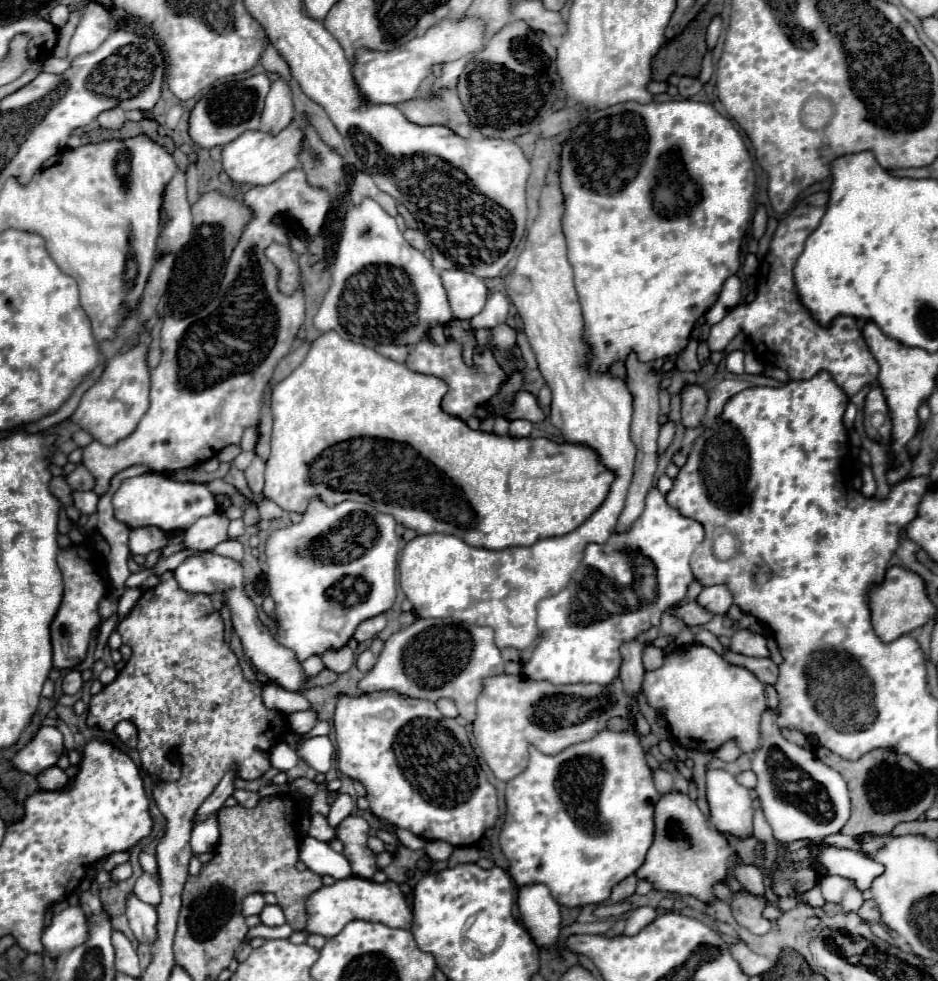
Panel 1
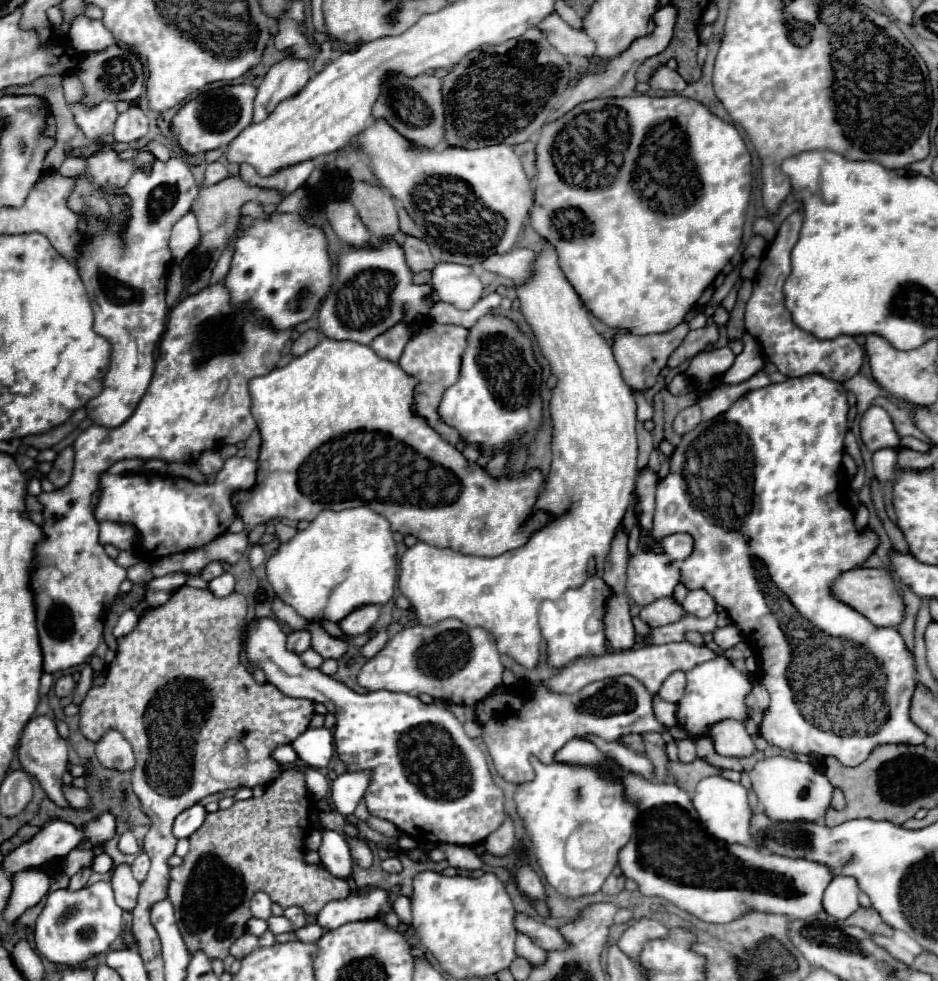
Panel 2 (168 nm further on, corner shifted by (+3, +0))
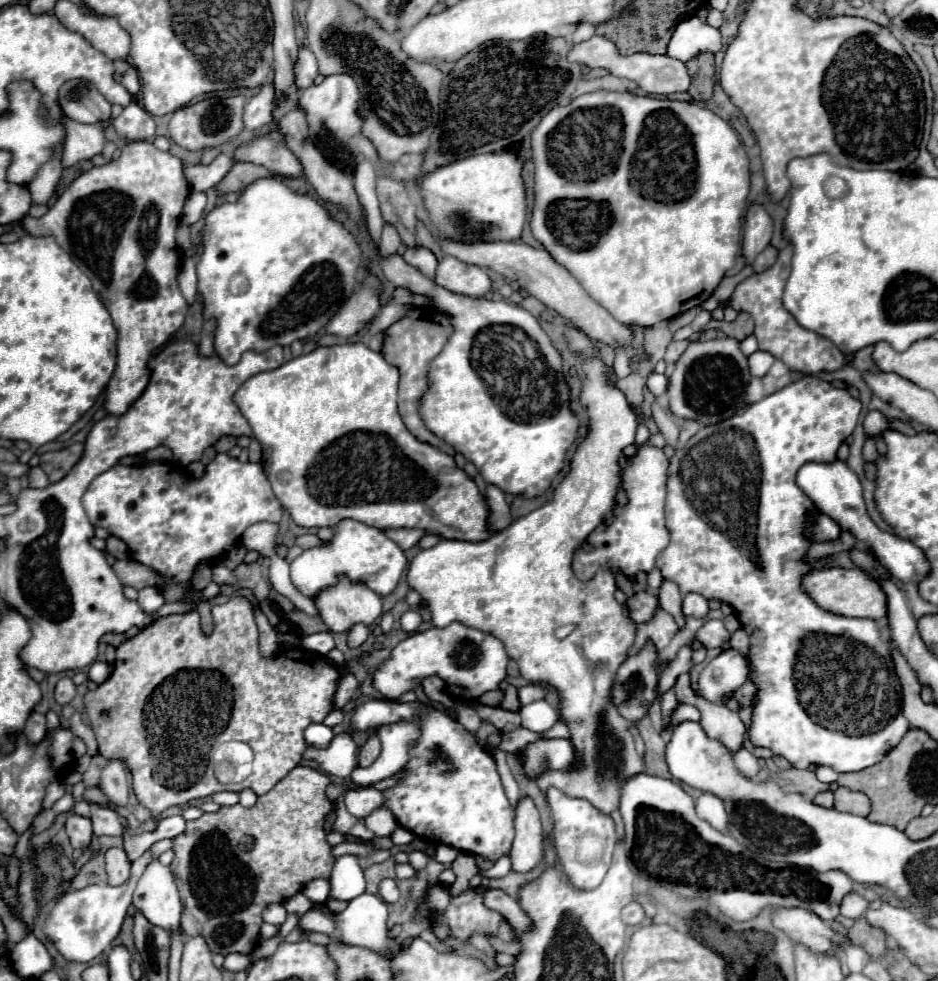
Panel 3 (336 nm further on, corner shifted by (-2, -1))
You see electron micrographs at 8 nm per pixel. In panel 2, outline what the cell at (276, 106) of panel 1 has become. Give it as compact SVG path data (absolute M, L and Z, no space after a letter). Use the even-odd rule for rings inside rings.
M292 55L272 65L254 99L254 123L264 121L278 107L278 103L294 97L294 93L300 93L312 75L312 65Z

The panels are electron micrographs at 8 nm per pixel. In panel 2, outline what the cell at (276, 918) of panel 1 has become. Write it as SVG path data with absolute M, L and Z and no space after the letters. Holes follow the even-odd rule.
M270 917L268 921L268 929L274 933L274 935L278 935L278 933L286 933L286 931L292 931L292 927L290 927L290 921L286 919L286 917Z

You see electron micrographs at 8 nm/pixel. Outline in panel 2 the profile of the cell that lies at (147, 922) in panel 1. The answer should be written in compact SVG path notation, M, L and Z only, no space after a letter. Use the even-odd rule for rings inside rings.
M116 865L112 871L112 889L116 893L116 903L124 911L134 911L140 883L132 877L128 865Z

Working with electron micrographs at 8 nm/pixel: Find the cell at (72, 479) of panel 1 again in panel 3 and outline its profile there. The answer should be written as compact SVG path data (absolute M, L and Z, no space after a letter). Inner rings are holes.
M71 444L59 452L47 452L41 456L41 468L47 472L51 482L61 480L81 458L83 444Z

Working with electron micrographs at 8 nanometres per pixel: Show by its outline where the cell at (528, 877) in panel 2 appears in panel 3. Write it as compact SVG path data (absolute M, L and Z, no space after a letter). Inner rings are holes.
M521 796L515 808L515 840L511 864L515 872L529 872L543 856L543 830L539 810L529 796Z

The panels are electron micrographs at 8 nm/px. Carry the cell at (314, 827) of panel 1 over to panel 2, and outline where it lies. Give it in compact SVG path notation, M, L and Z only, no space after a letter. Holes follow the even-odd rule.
M322 829L322 845L318 849L322 865L336 877L350 877L352 875L352 857L350 857L350 847L346 839L332 831L332 829Z

